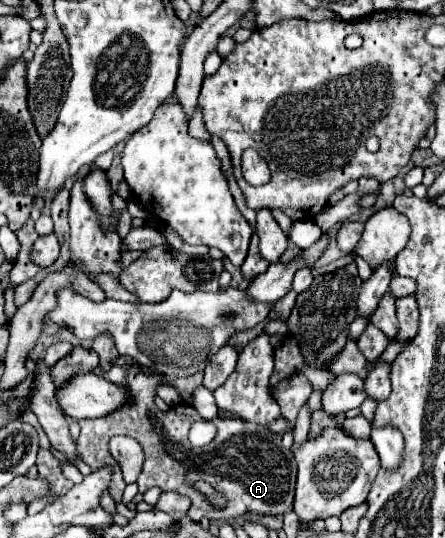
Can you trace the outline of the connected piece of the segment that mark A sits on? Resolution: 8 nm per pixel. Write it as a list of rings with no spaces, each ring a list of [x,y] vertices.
[[[133,364],[125,370],[123,388],[131,394],[131,400],[111,412],[109,416],[95,418],[95,420],[79,420],[81,436],[77,440],[79,452],[77,456],[91,466],[91,470],[99,470],[103,466],[111,466],[111,484],[109,492],[115,502],[121,500],[125,482],[121,478],[119,464],[111,458],[107,450],[107,442],[115,434],[135,438],[143,452],[143,470],[137,478],[139,492],[159,486],[163,492],[179,492],[187,496],[193,488],[187,486],[189,482],[203,480],[211,484],[217,492],[225,494],[227,508],[213,510],[209,514],[209,522],[237,522],[245,514],[257,516],[285,516],[293,510],[293,496],[295,496],[295,478],[297,478],[297,462],[293,452],[283,448],[281,432],[269,432],[267,428],[251,422],[241,420],[223,420],[219,416],[213,418],[213,424],[219,428],[215,440],[203,448],[193,448],[187,434],[193,422],[199,420],[197,410],[191,404],[175,404],[167,412],[161,412],[153,398],[157,394],[157,386],[161,378],[149,372],[143,372],[139,364]]]

